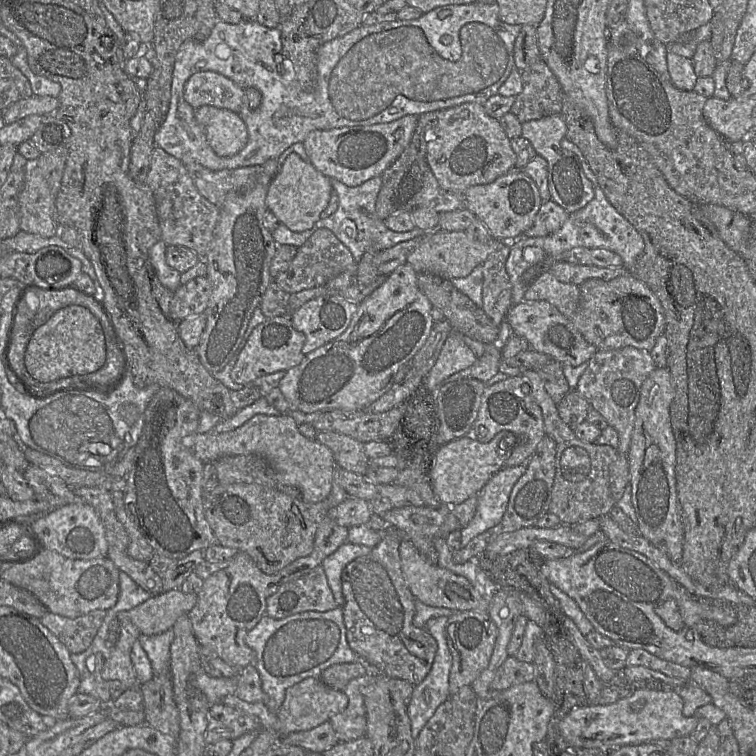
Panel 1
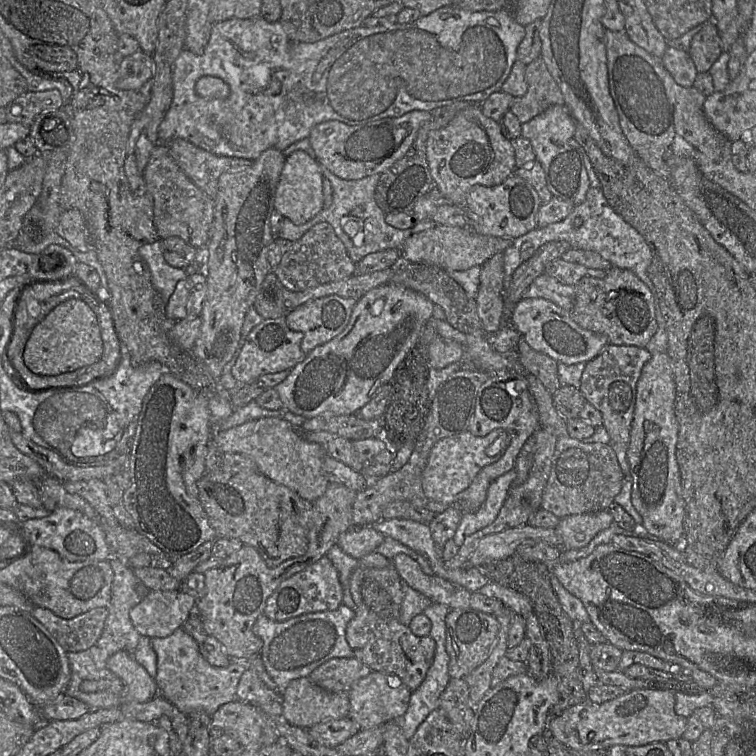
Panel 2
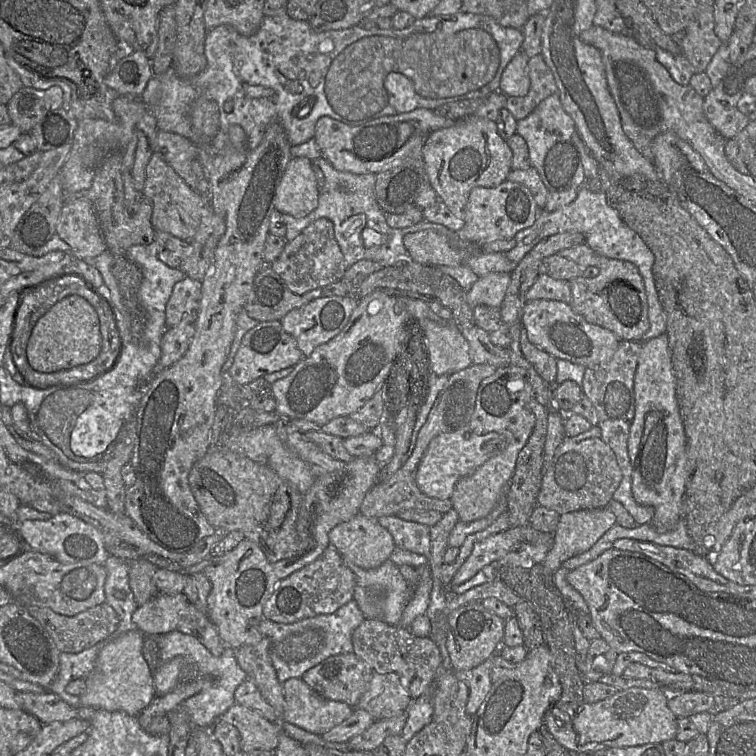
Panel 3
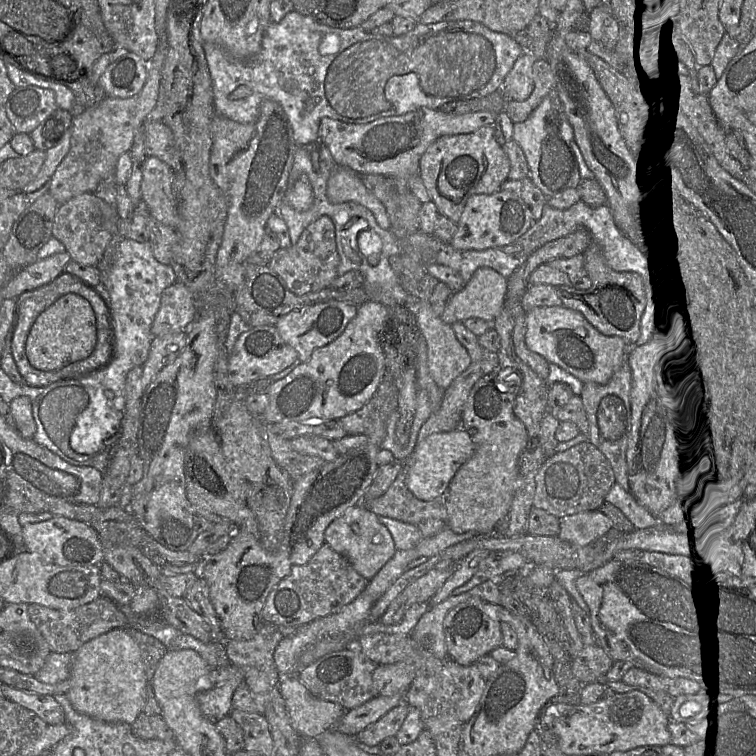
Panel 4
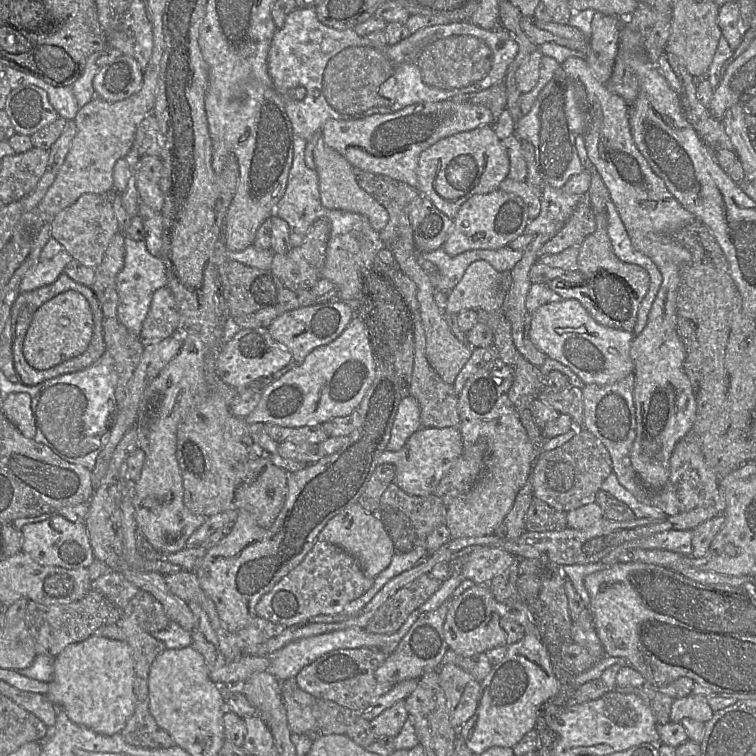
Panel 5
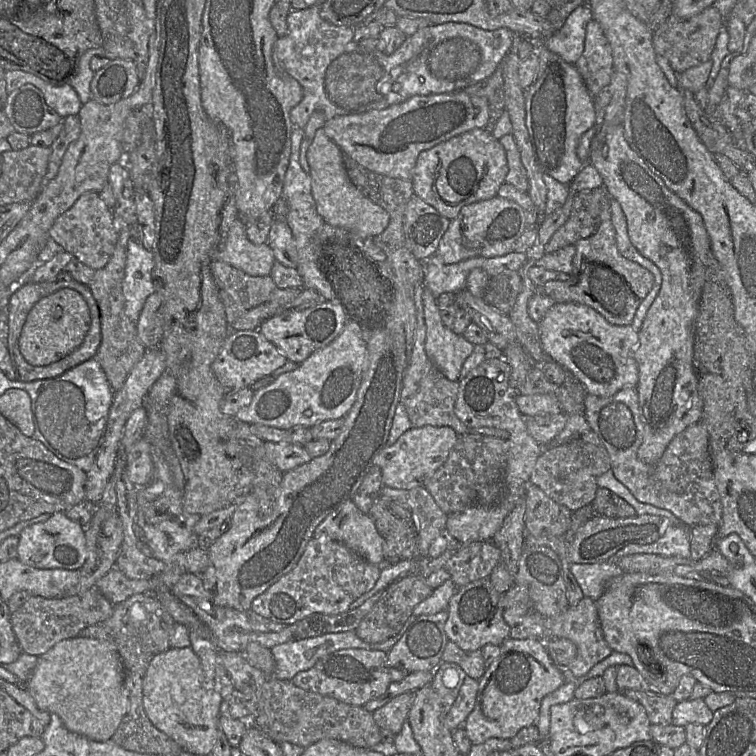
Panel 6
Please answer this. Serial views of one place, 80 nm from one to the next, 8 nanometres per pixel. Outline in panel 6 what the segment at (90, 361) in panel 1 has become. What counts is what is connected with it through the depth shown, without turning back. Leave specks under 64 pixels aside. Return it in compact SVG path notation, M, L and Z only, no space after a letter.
M60 289L39 300L29 311L19 337L20 353L32 366L50 365L76 350L90 325L90 310L83 296L73 289Z

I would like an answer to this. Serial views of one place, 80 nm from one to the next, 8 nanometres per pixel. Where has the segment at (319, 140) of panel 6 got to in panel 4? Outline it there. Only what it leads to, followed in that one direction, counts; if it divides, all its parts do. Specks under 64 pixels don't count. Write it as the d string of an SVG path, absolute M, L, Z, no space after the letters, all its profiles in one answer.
M336 166L327 181L327 197L338 204L355 202L369 209L378 225L390 229L390 219L384 205L363 184L361 176L353 170Z

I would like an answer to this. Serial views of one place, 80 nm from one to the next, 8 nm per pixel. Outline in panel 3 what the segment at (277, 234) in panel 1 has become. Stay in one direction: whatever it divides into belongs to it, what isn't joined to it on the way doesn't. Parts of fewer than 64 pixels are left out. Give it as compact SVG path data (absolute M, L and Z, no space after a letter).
M323 156L314 160L314 163L321 169L325 179L324 185L319 189L318 206L302 218L295 218L290 214L282 213L282 221L286 225L285 240L287 242L293 241L312 222L324 217L333 223L335 239L348 267L363 259L375 261L382 267L413 261L403 244L403 238L406 234L422 230L433 230L445 236L452 246L463 247L464 242L459 239L456 232L441 224L424 219L403 229L388 226L385 219L386 213L382 211L375 199L376 174L354 174L339 171Z

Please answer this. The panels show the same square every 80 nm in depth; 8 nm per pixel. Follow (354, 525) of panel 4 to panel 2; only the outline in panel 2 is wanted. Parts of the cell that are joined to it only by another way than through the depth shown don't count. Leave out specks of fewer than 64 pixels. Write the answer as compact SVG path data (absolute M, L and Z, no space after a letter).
M371 525L354 526L340 534L337 545L355 559L375 552L385 539L384 534Z

